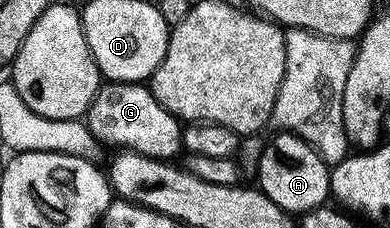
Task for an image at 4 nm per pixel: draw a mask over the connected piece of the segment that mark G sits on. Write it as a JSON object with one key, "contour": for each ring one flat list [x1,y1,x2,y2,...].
{"contour":[[110,83,101,88,97,98,93,102,90,112,86,116,86,124,95,138,106,144,112,145,114,149,125,149,134,151,138,155,148,156,150,159,172,161,183,154,183,124,181,120,168,113,166,109,155,99,151,88,143,84]]}

